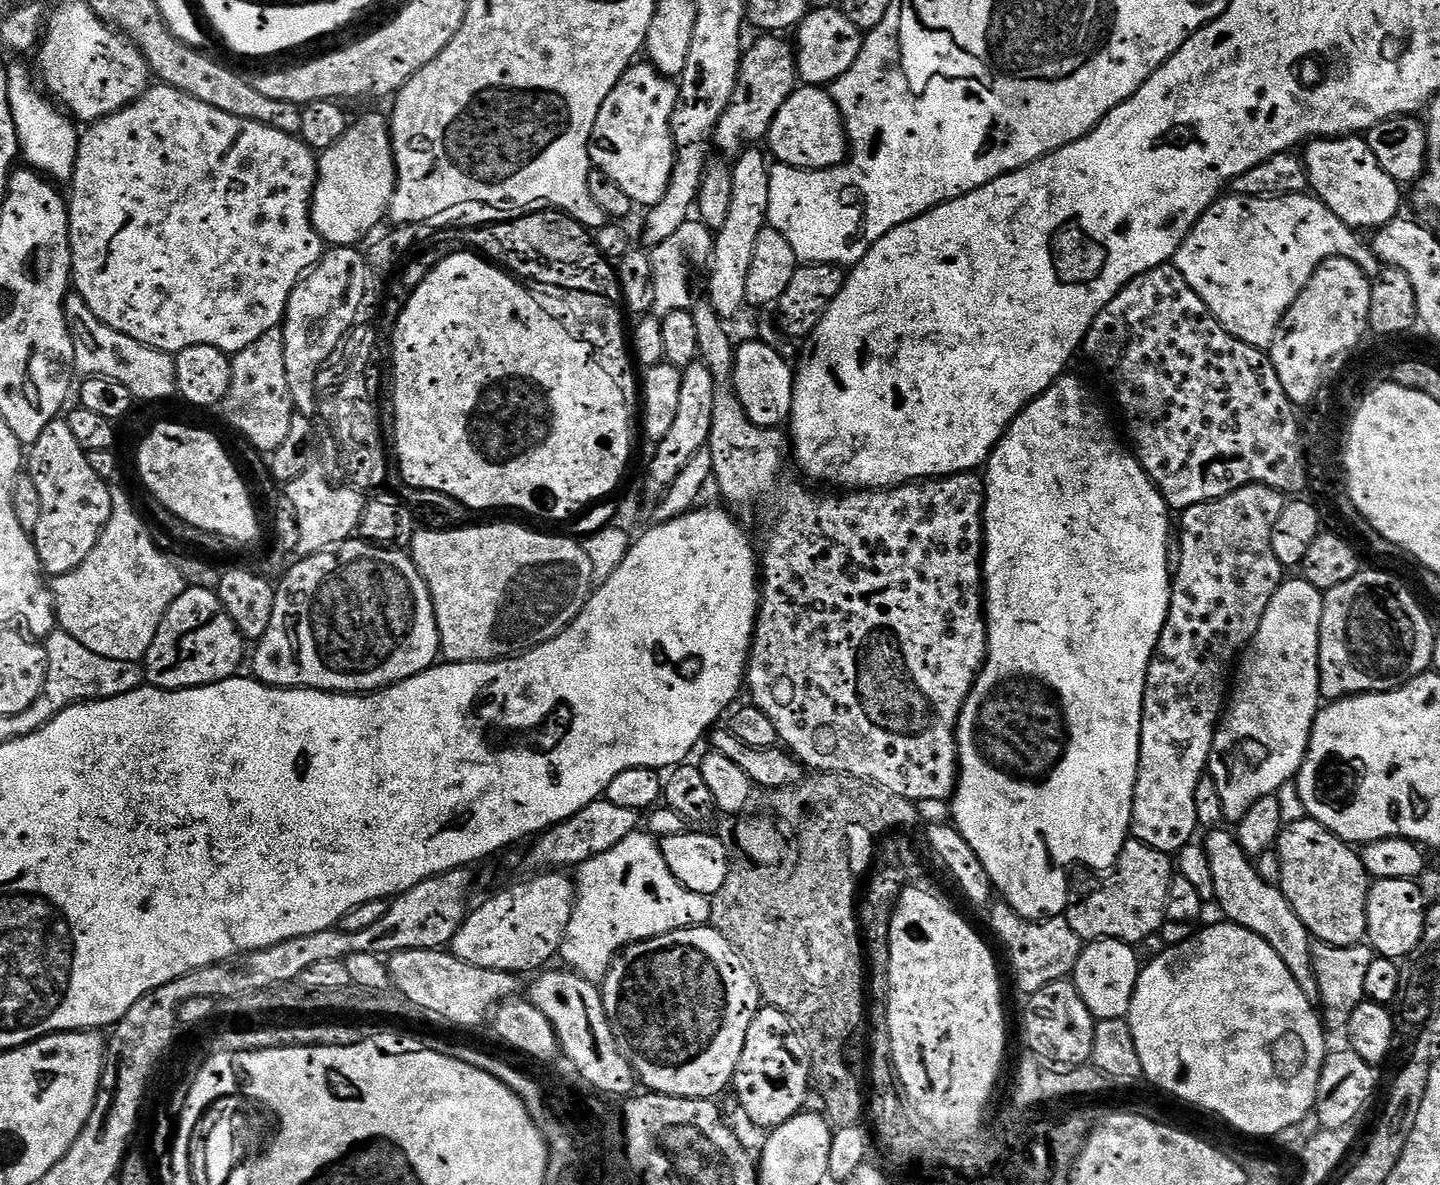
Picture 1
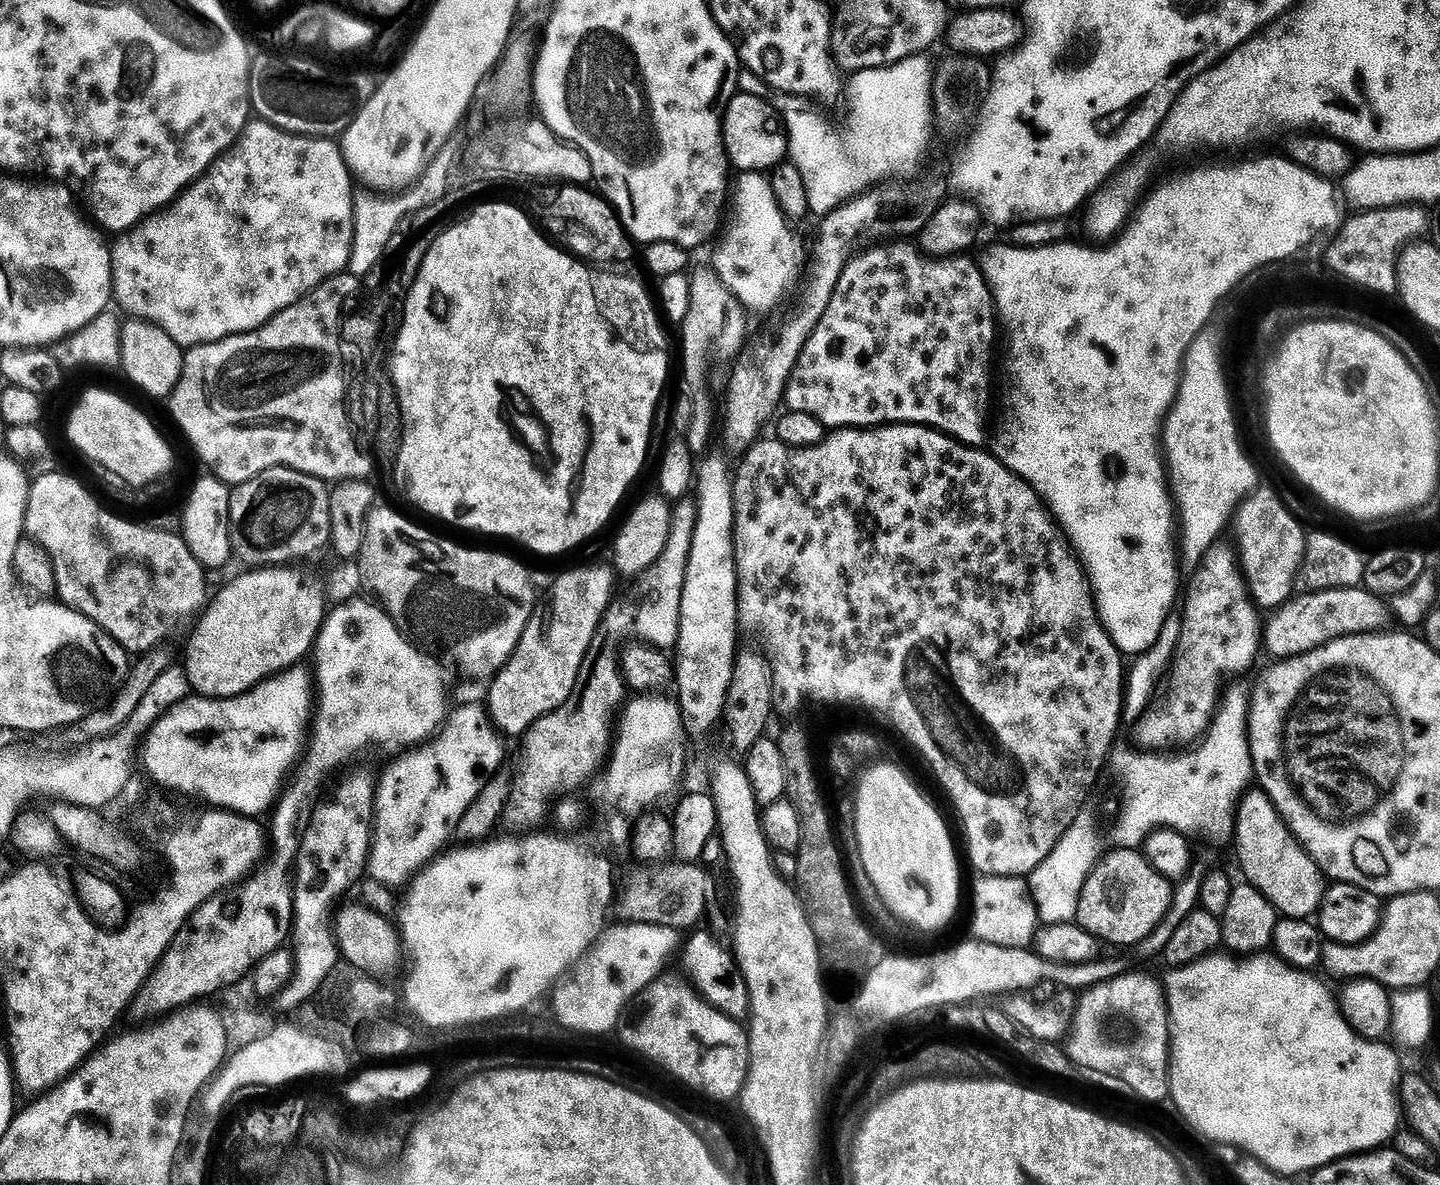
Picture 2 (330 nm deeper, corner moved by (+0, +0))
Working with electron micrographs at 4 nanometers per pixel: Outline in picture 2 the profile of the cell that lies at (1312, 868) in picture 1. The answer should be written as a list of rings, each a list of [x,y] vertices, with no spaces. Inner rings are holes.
[[[1249,791],[1239,806],[1234,849],[1240,855],[1243,879],[1253,884],[1281,917],[1307,920],[1319,913],[1326,895],[1326,873],[1303,844],[1292,835],[1288,823],[1272,803],[1267,791]]]

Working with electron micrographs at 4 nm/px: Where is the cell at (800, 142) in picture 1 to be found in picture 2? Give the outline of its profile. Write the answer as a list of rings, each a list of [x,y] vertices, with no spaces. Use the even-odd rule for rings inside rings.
[[[737,94],[724,108],[724,148],[733,169],[740,172],[762,172],[785,163],[789,141],[782,116],[776,113],[763,96]]]

